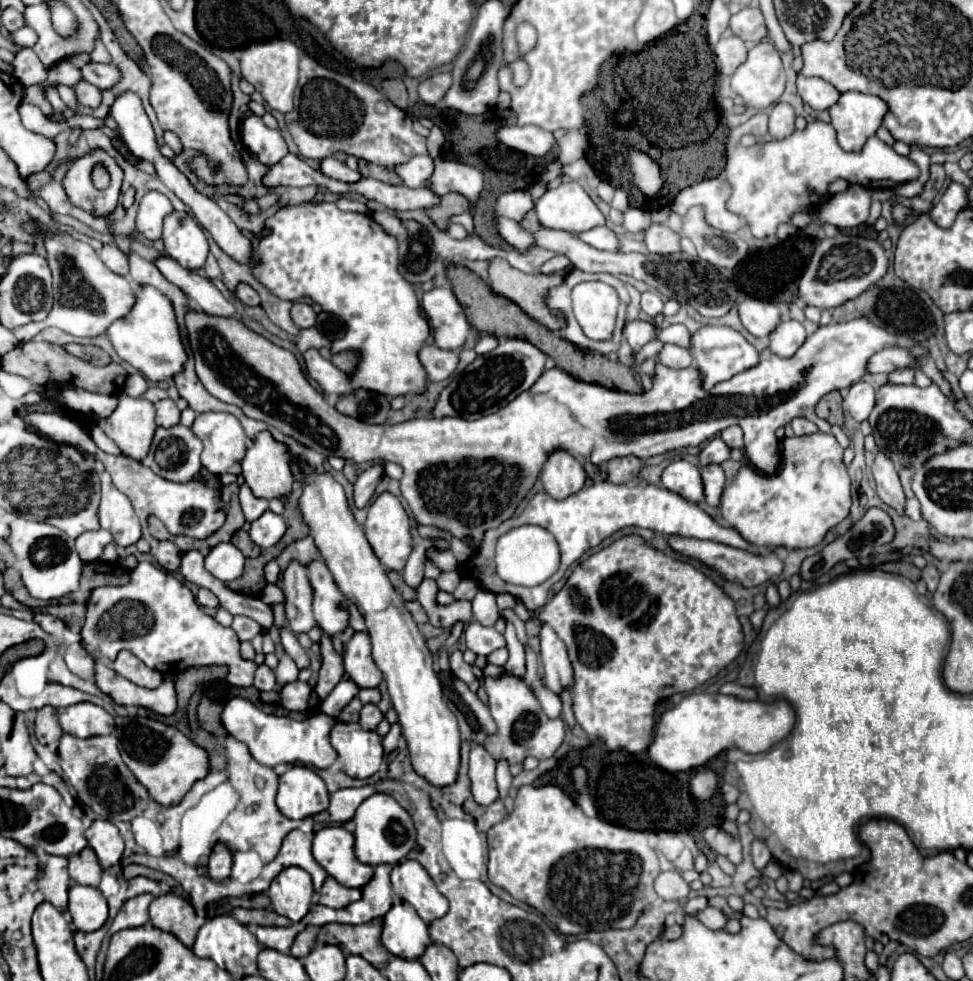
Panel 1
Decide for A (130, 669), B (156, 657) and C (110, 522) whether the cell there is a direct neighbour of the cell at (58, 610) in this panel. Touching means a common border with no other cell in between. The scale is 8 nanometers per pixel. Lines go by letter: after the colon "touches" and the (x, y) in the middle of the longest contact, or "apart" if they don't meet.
A: apart
B: touches (85, 617)
C: apart

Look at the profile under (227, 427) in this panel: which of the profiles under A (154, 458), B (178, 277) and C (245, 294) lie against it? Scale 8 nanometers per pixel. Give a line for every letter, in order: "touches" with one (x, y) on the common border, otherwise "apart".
A: touches (201, 442)
B: apart
C: apart

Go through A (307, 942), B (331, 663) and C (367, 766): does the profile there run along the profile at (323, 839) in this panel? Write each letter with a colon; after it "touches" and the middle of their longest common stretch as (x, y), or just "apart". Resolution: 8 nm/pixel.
A: apart
B: apart
C: apart

